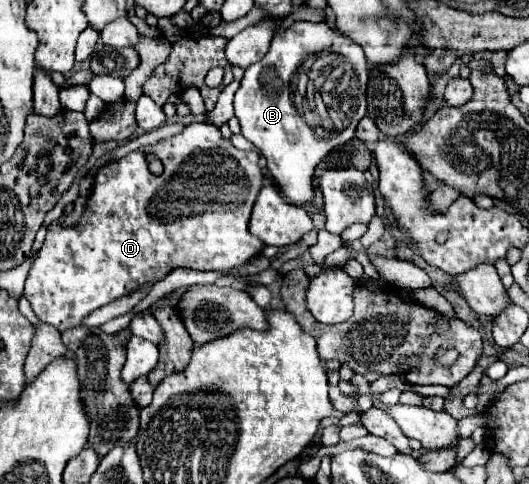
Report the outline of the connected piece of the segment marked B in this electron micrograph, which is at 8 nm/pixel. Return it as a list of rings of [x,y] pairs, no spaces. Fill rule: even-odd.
[[[297,20],[293,22],[287,30],[281,30],[275,34],[273,42],[271,42],[271,48],[269,52],[255,64],[251,64],[247,70],[245,70],[245,76],[241,80],[241,86],[239,90],[235,92],[235,116],[239,118],[239,124],[241,124],[241,134],[255,144],[255,148],[267,158],[267,168],[269,172],[273,174],[273,178],[277,180],[277,184],[281,186],[283,194],[289,198],[291,204],[307,204],[311,202],[313,198],[313,172],[315,172],[315,166],[329,154],[329,150],[333,150],[335,146],[339,144],[345,144],[353,138],[355,134],[355,128],[359,124],[359,120],[367,114],[365,110],[366,101],[366,89],[367,89],[367,72],[369,72],[369,64],[367,64],[367,58],[363,54],[361,46],[357,46],[351,38],[331,30],[327,26],[327,22],[319,22],[319,24],[313,24],[313,22],[305,22],[305,20]]]

